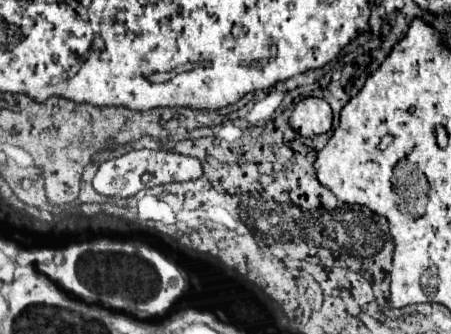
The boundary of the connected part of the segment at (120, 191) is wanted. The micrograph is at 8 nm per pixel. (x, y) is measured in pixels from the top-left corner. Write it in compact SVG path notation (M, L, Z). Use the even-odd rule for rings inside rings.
M140 149L140 151L128 151L126 155L120 155L116 159L110 159L102 163L92 179L92 187L96 193L104 197L132 197L142 189L150 189L156 185L166 185L166 183L184 183L184 181L194 181L202 176L202 164L196 157L190 155L180 155L172 151L152 151L152 149Z

